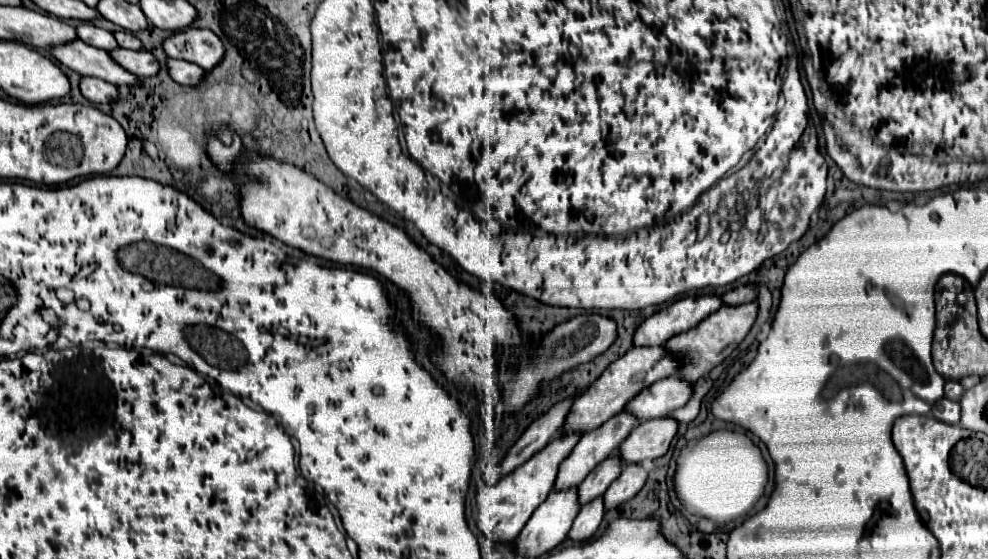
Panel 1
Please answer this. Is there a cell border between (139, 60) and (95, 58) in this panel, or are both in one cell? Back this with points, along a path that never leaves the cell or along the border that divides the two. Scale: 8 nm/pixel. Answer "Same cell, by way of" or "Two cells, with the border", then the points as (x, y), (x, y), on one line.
Two cells, with the border (108, 51), (113, 61), (117, 62), (117, 65), (140, 78)

